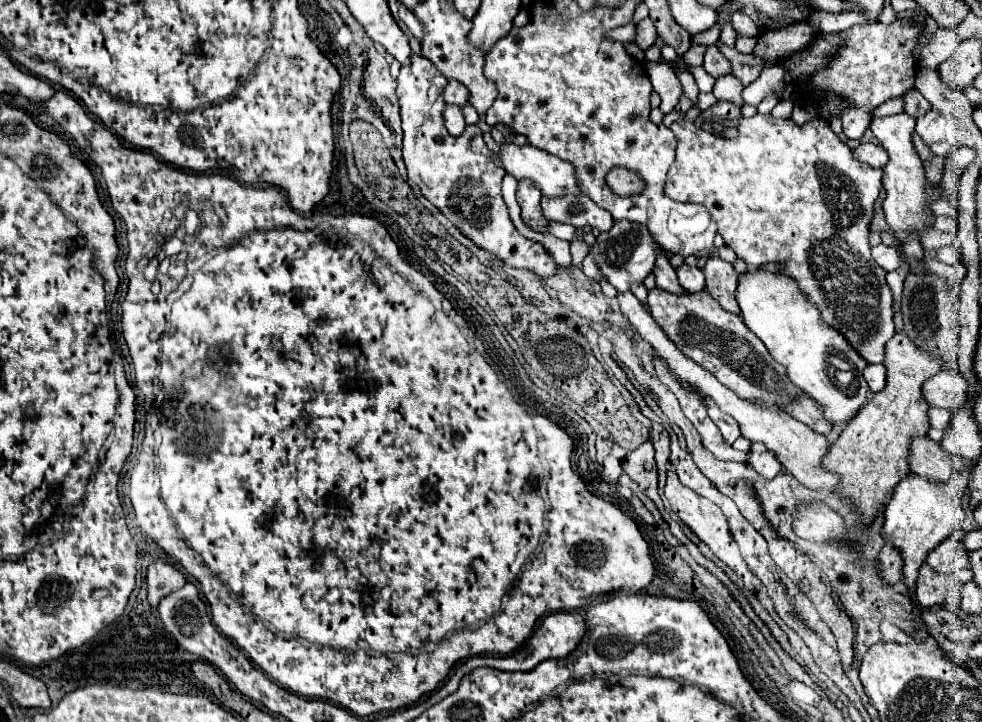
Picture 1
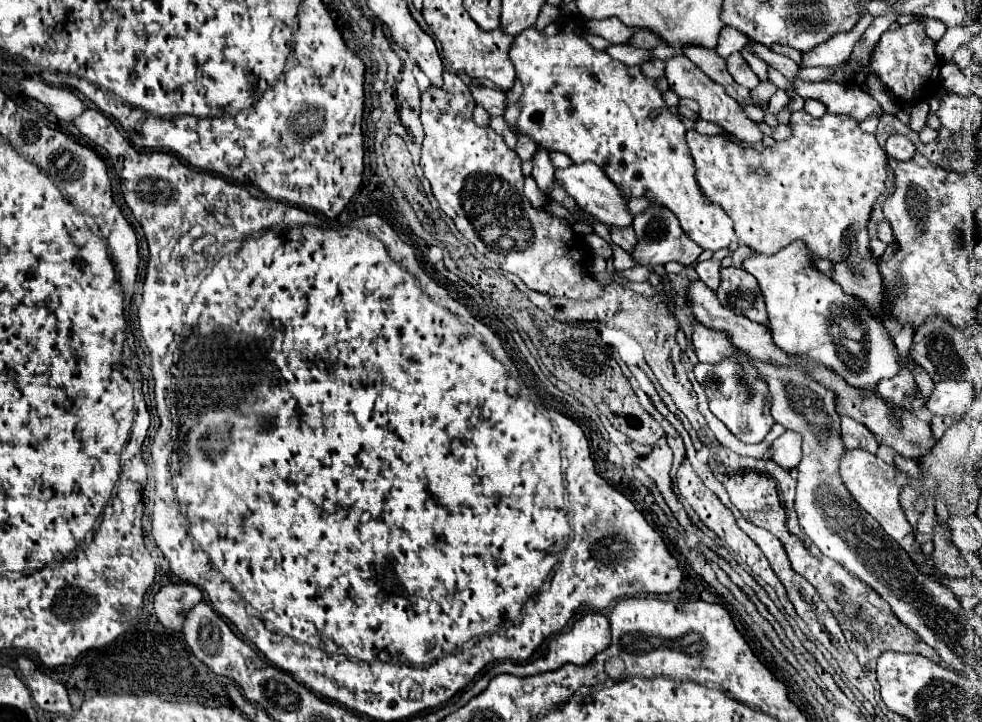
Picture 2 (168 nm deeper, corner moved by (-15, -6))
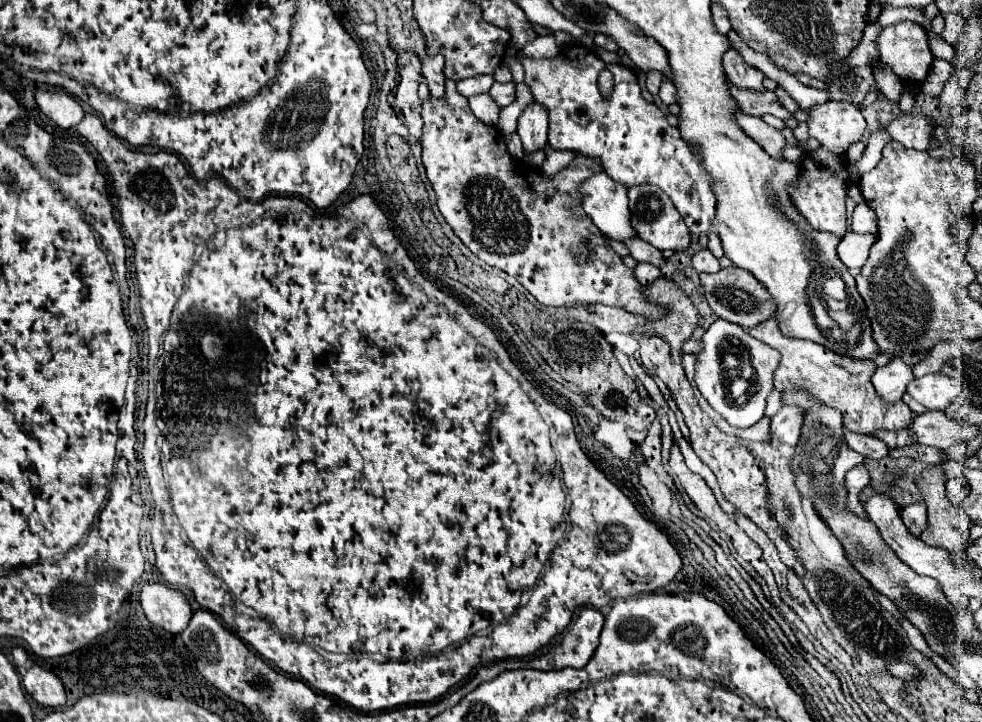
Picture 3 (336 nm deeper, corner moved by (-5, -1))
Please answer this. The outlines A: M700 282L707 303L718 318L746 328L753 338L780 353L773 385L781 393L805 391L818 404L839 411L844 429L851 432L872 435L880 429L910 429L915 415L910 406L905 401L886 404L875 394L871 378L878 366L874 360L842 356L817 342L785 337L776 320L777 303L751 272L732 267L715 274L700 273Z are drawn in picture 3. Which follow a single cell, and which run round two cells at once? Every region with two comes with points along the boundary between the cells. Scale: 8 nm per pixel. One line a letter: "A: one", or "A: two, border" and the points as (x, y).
A: two, border (775, 317), (769, 317), (747, 330)

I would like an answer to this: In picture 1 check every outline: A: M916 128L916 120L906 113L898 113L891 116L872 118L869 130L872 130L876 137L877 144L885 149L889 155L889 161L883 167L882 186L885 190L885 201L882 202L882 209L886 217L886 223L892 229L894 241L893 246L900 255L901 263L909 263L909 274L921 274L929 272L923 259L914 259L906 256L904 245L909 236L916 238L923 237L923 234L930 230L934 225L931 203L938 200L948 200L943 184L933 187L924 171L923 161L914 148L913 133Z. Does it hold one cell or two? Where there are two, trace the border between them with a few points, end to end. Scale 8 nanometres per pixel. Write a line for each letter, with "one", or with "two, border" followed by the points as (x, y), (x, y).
A: one

